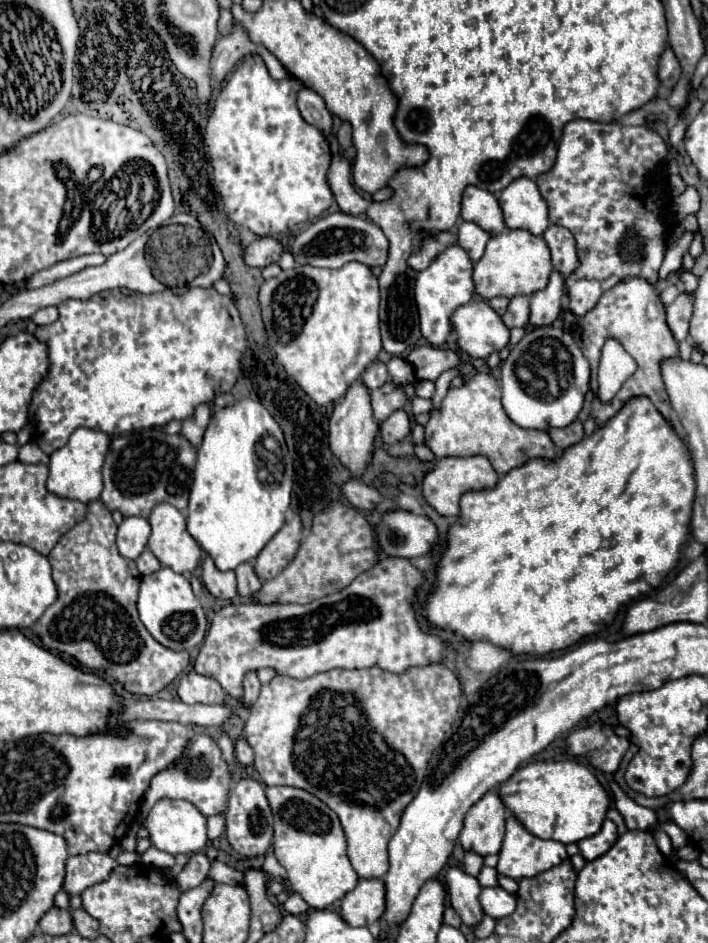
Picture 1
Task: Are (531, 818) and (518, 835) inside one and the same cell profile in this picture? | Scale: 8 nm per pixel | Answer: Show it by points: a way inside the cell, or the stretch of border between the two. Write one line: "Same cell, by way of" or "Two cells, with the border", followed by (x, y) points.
Two cells, with the border (508, 814), (516, 816), (534, 836), (544, 840), (555, 840), (566, 845)

